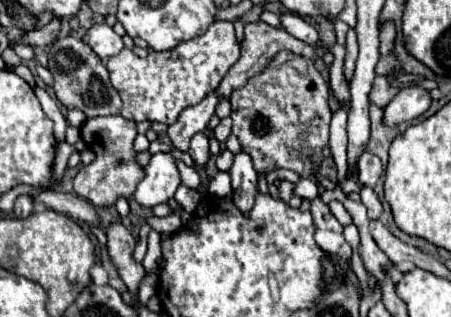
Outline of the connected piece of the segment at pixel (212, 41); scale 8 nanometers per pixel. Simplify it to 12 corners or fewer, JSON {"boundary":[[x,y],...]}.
{"boundary":[[231,22],[107,60],[121,116],[173,124],[239,60]]}

